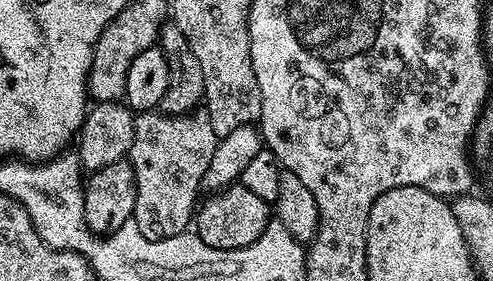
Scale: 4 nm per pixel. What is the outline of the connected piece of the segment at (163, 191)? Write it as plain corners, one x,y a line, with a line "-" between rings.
203,109
189,115
144,111
134,116
134,123
135,136
129,154
137,185
133,222
141,229
141,237
149,241
182,235
192,226
201,199
202,178
213,160
217,144
213,125
209,125

